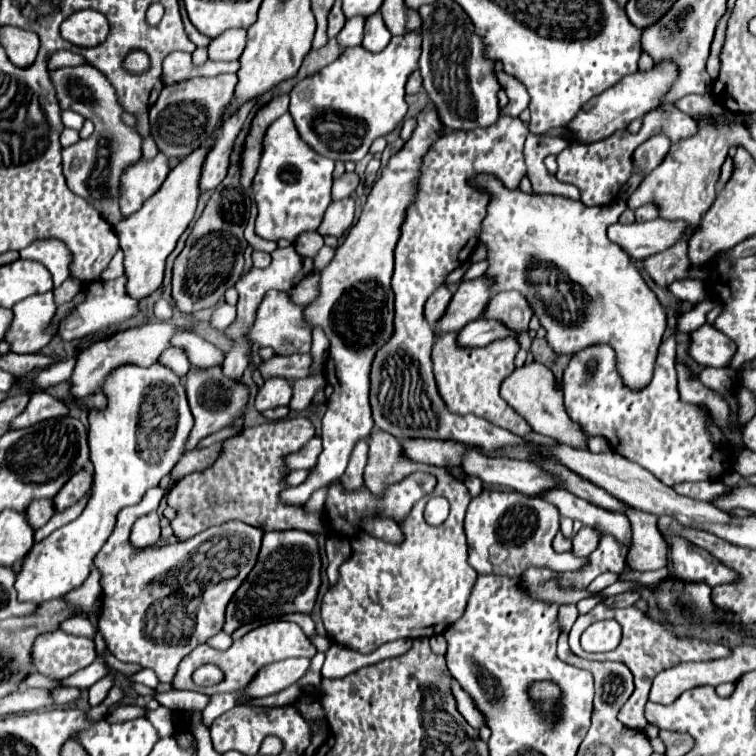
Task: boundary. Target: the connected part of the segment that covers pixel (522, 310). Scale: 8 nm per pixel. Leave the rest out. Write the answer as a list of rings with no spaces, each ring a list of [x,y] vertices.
[[[506,291],[506,293],[492,295],[482,317],[500,321],[506,329],[520,335],[520,333],[528,331],[528,321],[532,317],[532,309],[528,307],[526,299],[518,291]]]

